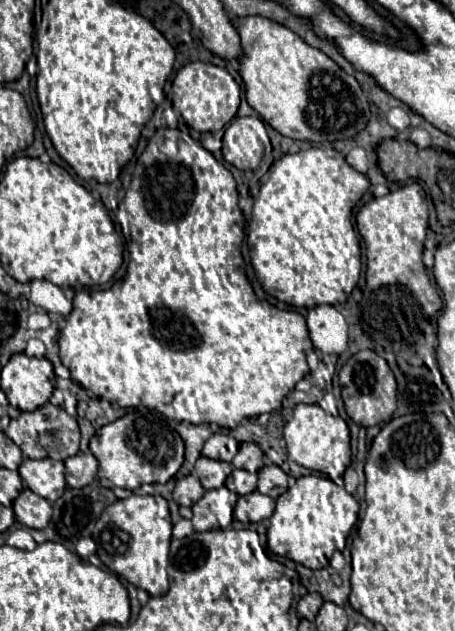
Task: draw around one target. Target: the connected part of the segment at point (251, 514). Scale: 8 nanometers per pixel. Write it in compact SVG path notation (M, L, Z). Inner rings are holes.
M252 491L244 497L238 499L234 507L234 517L240 523L252 523L252 521L262 521L272 517L274 513L274 499L268 495L260 495L260 491Z

